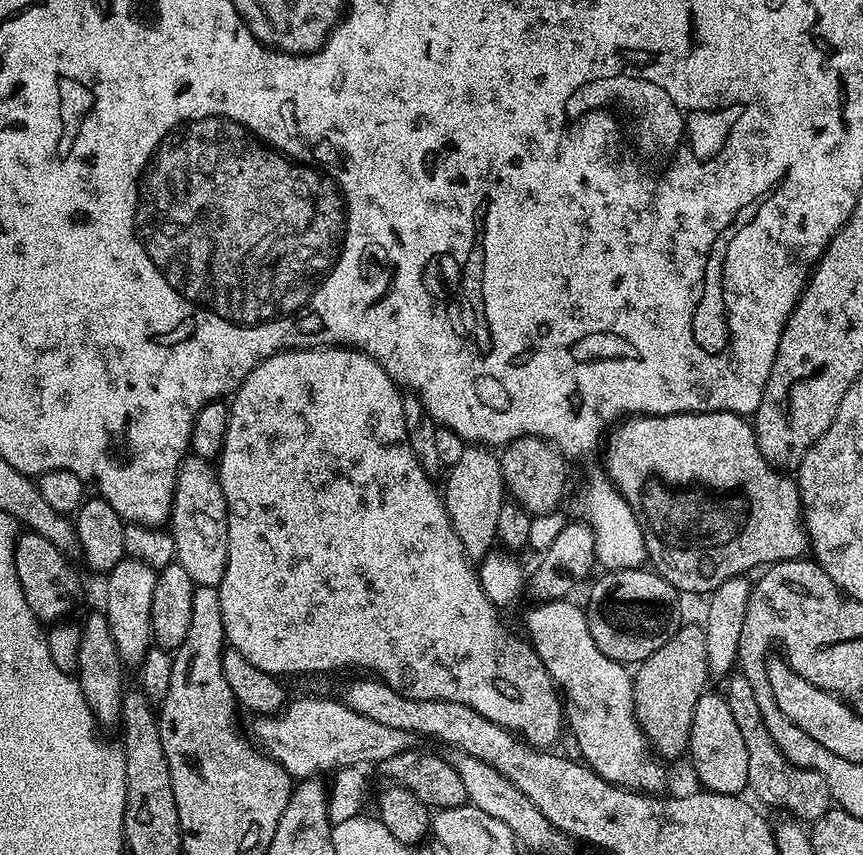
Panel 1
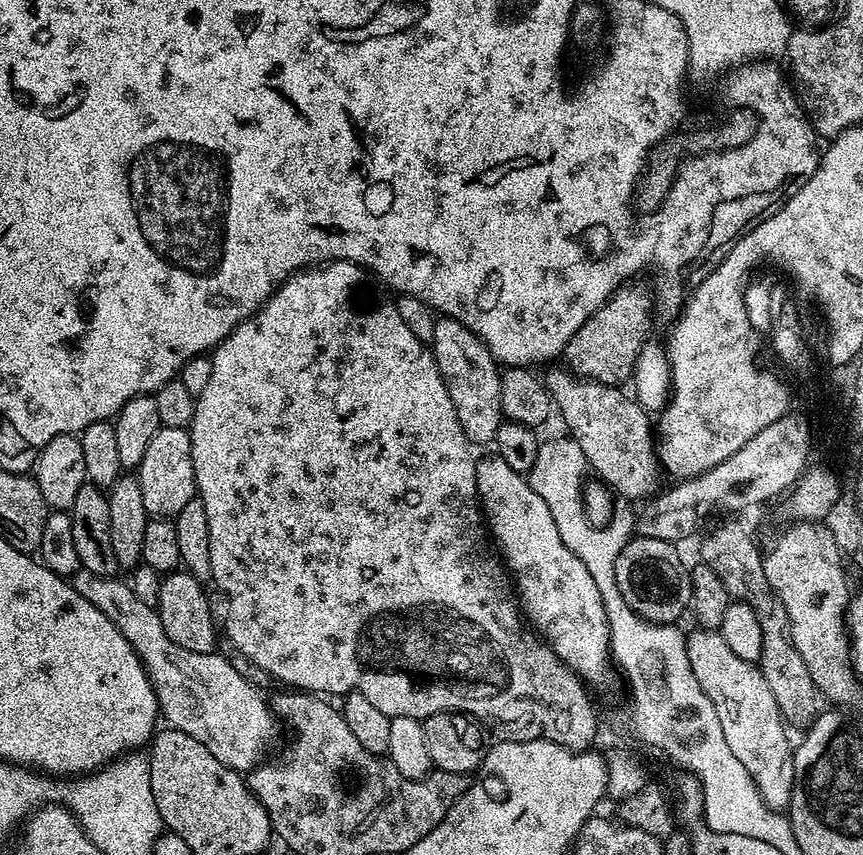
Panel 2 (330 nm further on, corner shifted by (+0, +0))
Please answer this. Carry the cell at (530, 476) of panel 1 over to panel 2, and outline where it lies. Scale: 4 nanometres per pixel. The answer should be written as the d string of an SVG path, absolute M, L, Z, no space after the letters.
M629 282L620 287L591 318L570 338L563 355L577 377L596 380L600 384L624 386L633 379L638 354L649 339L648 327L652 324L654 296L640 282Z

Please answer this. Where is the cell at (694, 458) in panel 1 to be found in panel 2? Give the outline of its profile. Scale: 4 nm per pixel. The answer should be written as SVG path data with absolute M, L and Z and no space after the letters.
M567 367L551 368L547 369L548 373L543 373L542 379L548 385L558 416L560 412L568 427L565 428L567 435L582 446L589 469L593 473L596 471L601 476L599 479L625 501L643 501L651 497L661 487L662 465L654 439L654 424L648 421L650 416L646 409L619 387L577 378Z

